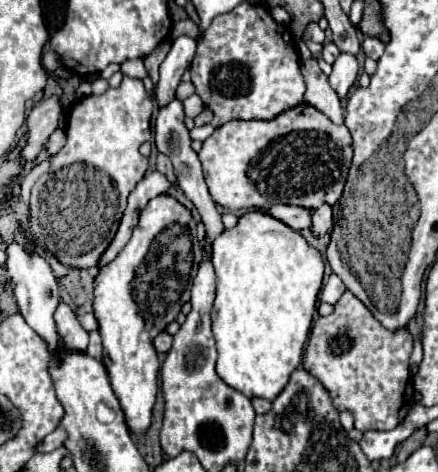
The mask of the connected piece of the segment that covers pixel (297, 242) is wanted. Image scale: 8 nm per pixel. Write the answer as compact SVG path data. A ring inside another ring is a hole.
M257 209L243 213L233 229L225 229L215 237L211 263L217 275L217 295L211 309L213 335L219 351L217 375L249 399L265 397L273 401L289 381L289 375L301 365L317 295L322 288L323 255L299 231L269 215L267 209Z

